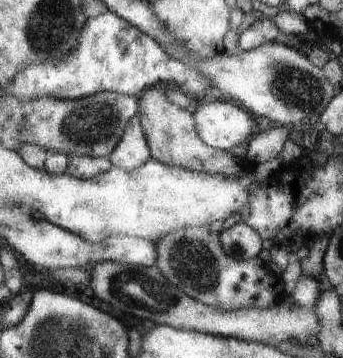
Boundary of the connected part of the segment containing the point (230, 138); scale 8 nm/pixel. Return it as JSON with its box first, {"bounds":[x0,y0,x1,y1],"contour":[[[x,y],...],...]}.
{"bounds":[192,101,255,151],"contour":[[[226,101],[206,103],[192,117],[198,139],[218,151],[245,144],[255,132],[252,115],[233,101],[232,105]]]}

